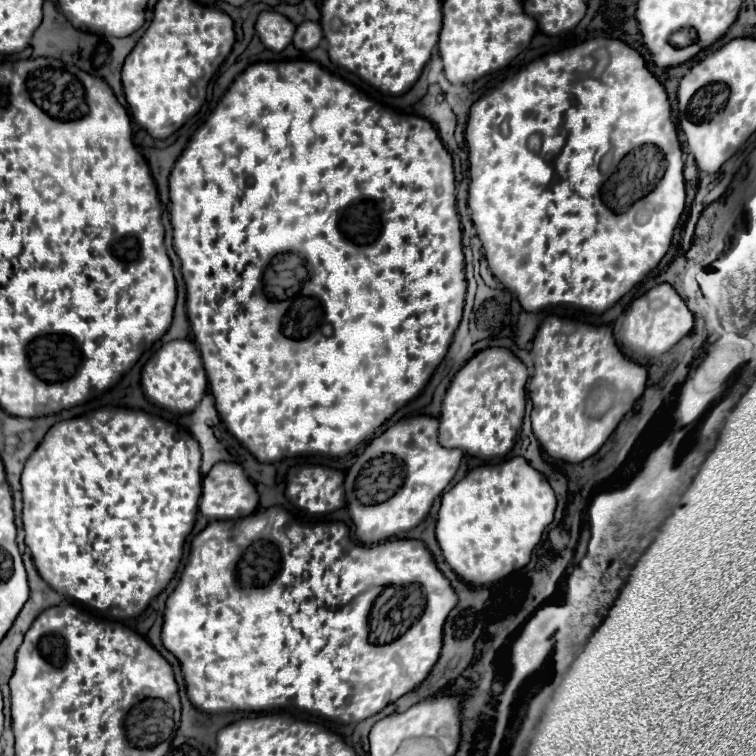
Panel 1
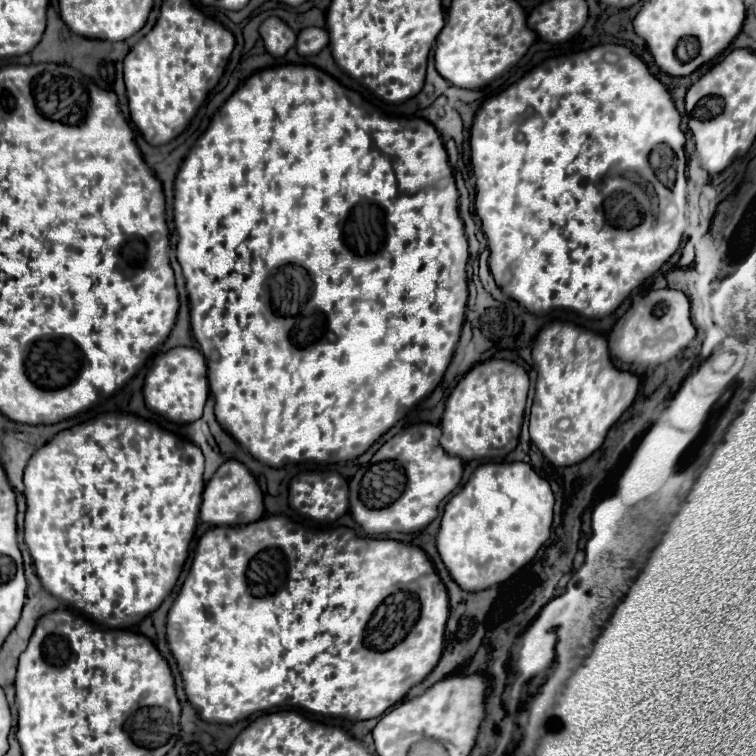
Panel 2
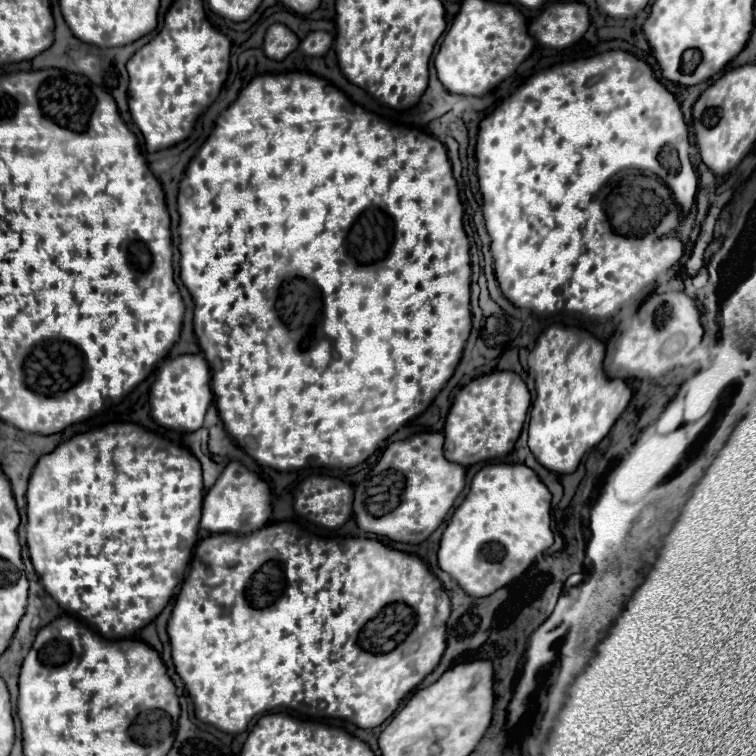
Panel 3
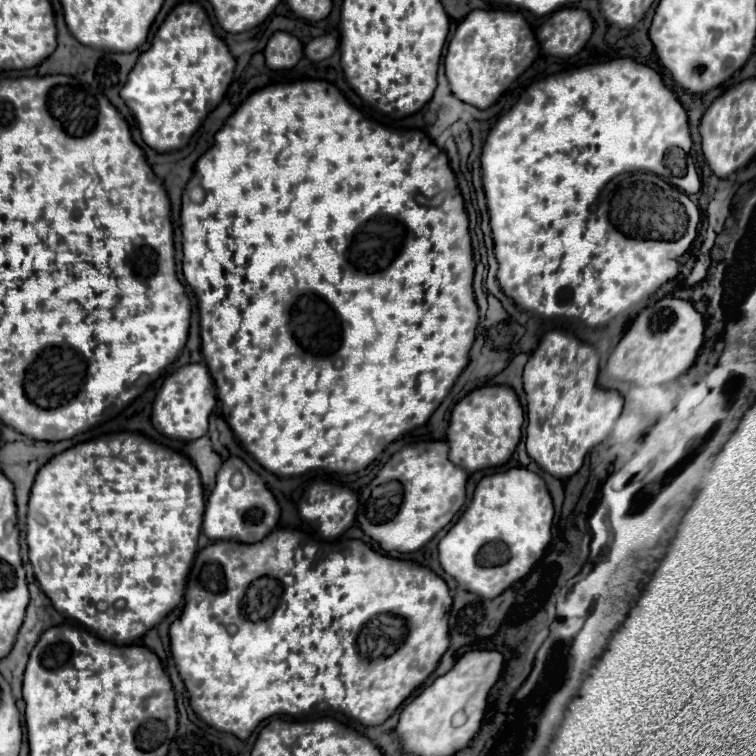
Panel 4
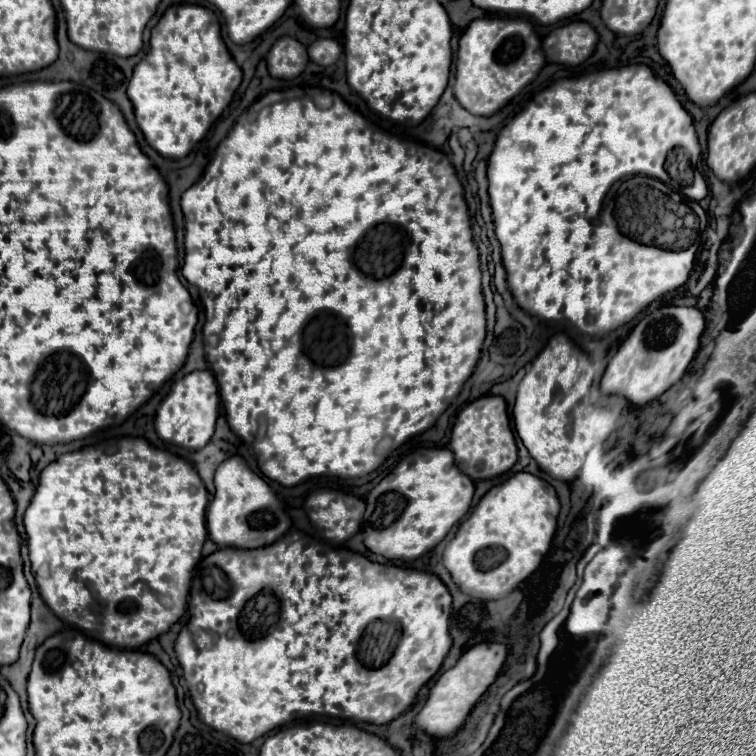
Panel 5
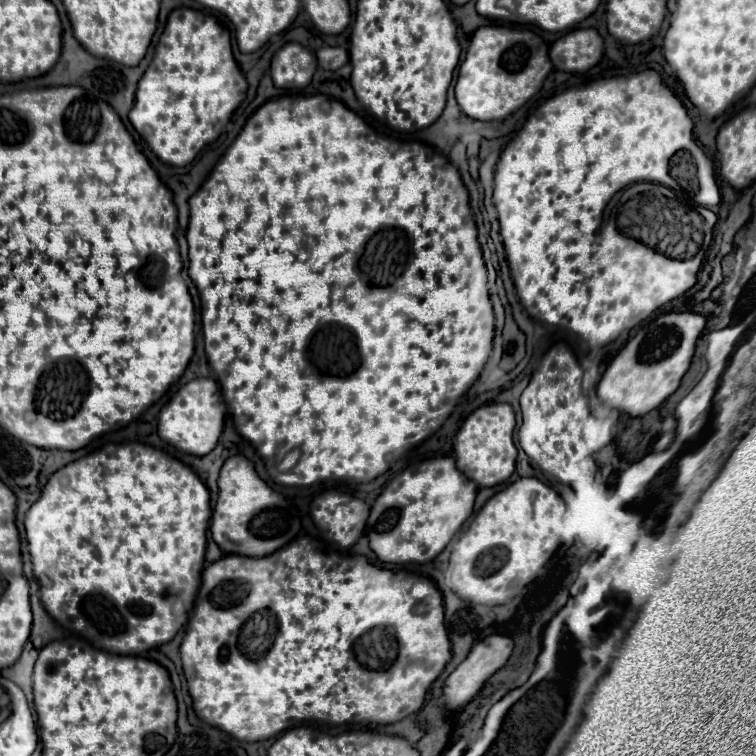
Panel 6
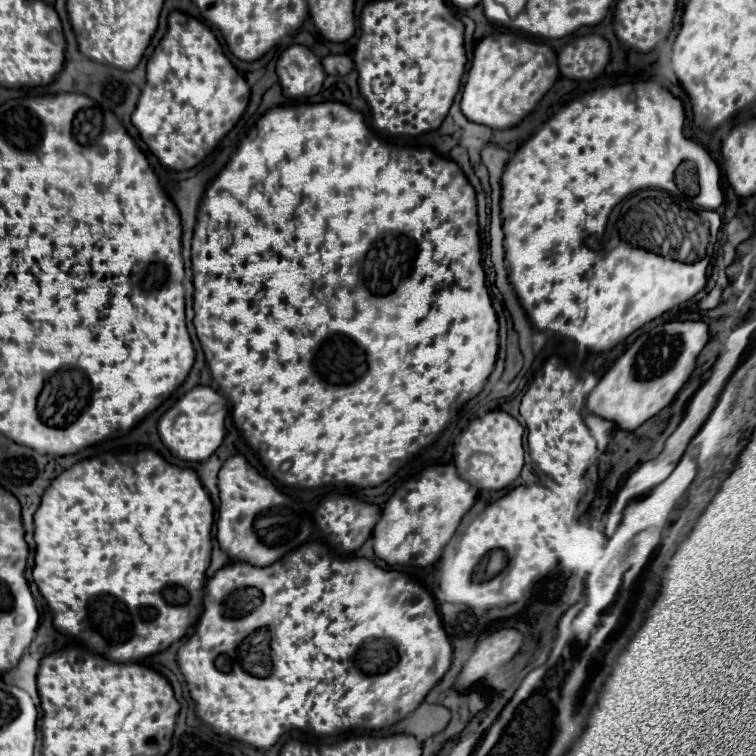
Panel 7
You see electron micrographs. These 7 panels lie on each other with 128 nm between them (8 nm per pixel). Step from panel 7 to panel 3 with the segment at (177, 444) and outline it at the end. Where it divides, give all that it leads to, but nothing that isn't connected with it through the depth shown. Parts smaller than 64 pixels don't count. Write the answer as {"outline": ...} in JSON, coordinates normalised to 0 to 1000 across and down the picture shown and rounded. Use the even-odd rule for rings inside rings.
{"outline":[[[243,468],[228,476],[217,476],[212,481],[206,505],[198,513],[198,537],[206,561],[222,569],[259,571],[270,561],[270,548],[278,532],[280,532],[278,487],[265,468]]]}

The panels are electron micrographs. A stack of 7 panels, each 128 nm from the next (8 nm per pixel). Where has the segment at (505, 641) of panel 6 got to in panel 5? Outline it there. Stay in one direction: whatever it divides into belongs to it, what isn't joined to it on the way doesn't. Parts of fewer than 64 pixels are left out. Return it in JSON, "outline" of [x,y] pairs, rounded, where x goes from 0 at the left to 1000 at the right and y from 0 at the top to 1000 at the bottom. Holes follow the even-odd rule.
{"outline":[[[635,849],[635,852],[624,854],[622,860],[616,860],[611,865],[611,870],[603,876],[603,881],[598,881],[593,889],[587,889],[579,897],[579,902],[574,905],[574,910],[566,918],[563,931],[558,934],[558,939],[550,950],[550,958],[563,971],[577,974],[577,976],[587,976],[587,974],[606,968],[606,963],[616,955],[616,950],[619,950],[622,939],[627,937],[627,931],[632,929],[632,923],[656,899],[667,873],[669,873],[669,854],[661,849]]]}

